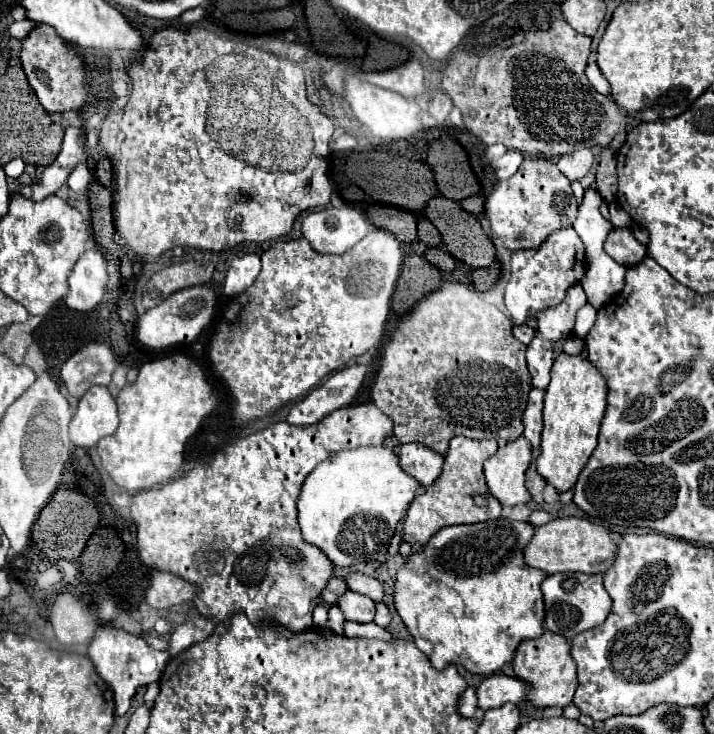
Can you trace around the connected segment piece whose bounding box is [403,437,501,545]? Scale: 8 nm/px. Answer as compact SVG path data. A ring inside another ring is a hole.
M453 437L449 441L449 451L445 455L443 473L435 479L435 485L427 487L419 493L411 507L407 509L407 517L403 523L405 541L417 541L425 545L433 533L447 525L461 525L461 523L481 523L489 519L497 519L501 515L501 503L489 493L485 475L483 475L483 461L497 451L495 439L467 439L467 437Z

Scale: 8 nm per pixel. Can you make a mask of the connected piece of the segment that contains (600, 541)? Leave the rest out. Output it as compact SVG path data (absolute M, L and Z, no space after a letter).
M563 517L535 527L535 535L527 543L527 549L523 549L523 559L529 567L541 569L547 575L563 571L605 573L615 559L615 543L609 537L609 531L601 525L579 517Z

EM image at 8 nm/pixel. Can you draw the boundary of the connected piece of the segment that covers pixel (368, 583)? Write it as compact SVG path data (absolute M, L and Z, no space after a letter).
M349 573L345 577L345 583L347 583L347 589L371 597L375 603L383 599L383 585L373 577L367 577L363 573Z

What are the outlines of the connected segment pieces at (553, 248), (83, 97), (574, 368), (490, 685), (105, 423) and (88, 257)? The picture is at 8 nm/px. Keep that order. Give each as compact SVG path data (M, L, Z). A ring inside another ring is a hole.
M573 227L551 233L551 237L547 237L539 249L523 249L511 253L511 281L505 289L505 305L511 313L513 323L521 325L533 319L539 311L557 307L559 301L563 301L567 289L573 283L581 281L585 267L585 249Z
M35 25L33 31L23 39L21 63L27 75L29 85L33 87L39 103L47 113L65 113L71 109L81 109L89 97L87 89L87 71L79 53L61 39L53 27Z
M561 353L551 367L551 383L545 389L541 453L535 459L537 473L559 493L575 487L577 477L597 447L599 423L605 413L607 387L601 373L579 355Z
M493 673L477 685L477 707L481 711L501 707L505 703L525 703L529 685L517 677Z
M95 385L81 399L69 425L69 437L75 447L91 449L99 439L113 435L117 429L117 405L107 387Z
M97 249L85 251L69 273L69 291L65 305L75 311L91 311L105 295L107 265Z

